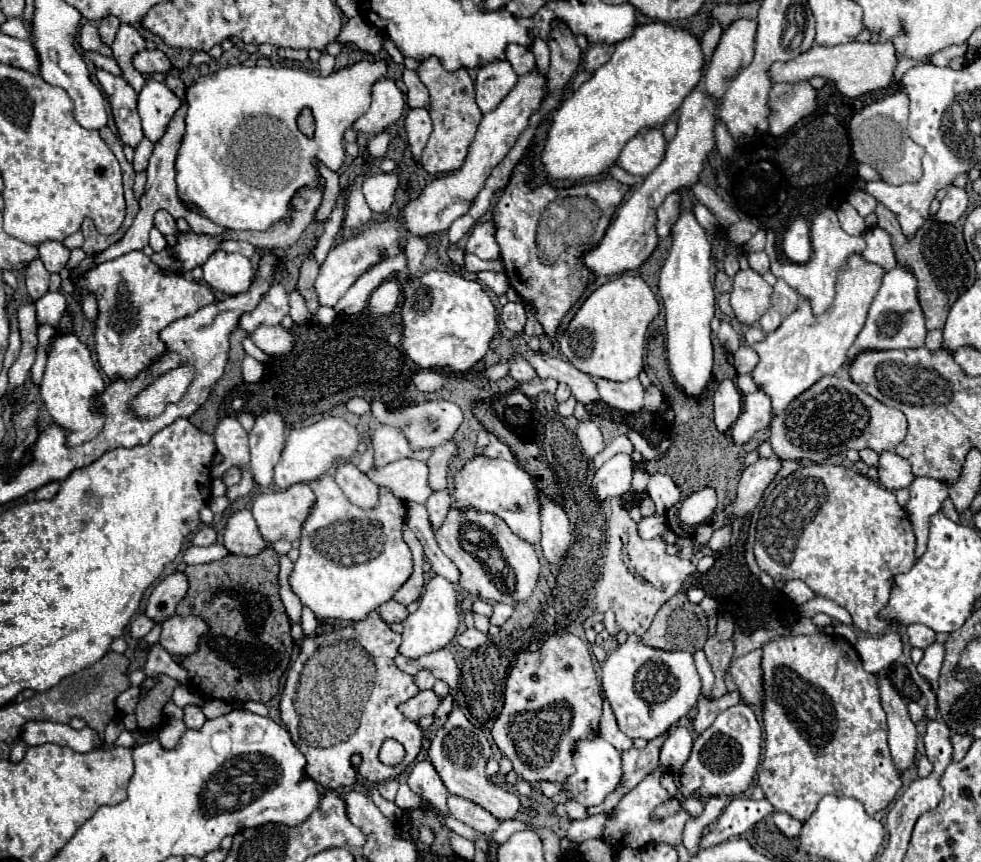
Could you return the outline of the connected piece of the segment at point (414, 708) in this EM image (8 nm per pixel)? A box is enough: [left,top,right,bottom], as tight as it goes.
[400,690,440,720]

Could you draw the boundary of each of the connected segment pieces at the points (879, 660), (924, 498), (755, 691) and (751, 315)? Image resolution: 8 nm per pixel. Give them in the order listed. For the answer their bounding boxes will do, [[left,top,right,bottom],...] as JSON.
[[856,624,902,674],[906,478,948,558],[730,650,764,708],[732,270,772,324]]

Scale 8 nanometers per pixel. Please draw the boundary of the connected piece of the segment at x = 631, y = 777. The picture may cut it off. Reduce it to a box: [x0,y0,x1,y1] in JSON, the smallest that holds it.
[588,734,666,814]

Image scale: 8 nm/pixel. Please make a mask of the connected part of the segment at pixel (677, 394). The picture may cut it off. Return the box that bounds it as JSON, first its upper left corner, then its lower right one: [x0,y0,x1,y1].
[646,334,754,506]

